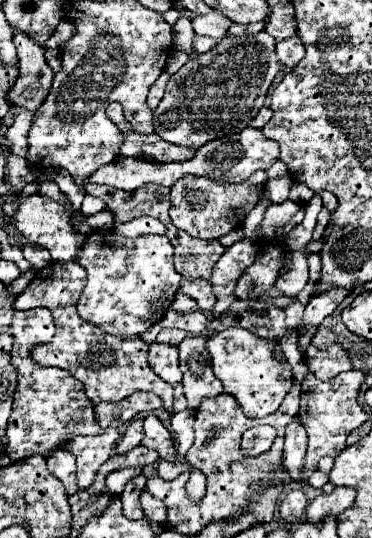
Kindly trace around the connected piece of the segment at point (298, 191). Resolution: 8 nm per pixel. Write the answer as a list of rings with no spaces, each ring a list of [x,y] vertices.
[[[294,182],[294,184],[292,184],[292,190],[290,190],[290,200],[292,200],[292,202],[306,204],[312,196],[314,196],[314,192],[312,192],[306,184],[302,184],[302,182]]]

